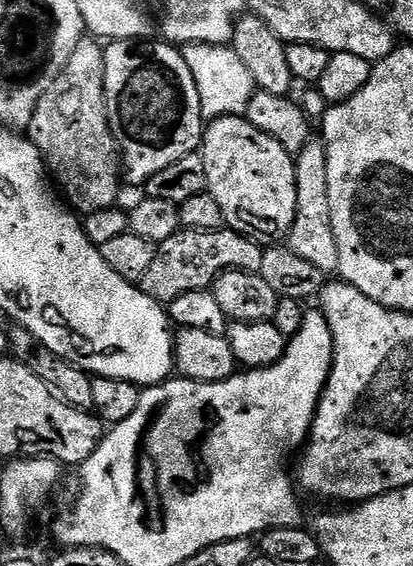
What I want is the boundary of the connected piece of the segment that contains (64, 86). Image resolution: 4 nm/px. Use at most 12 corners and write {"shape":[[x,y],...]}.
{"shape":[[83,38],[26,130],[63,198],[117,206],[104,47]]}

